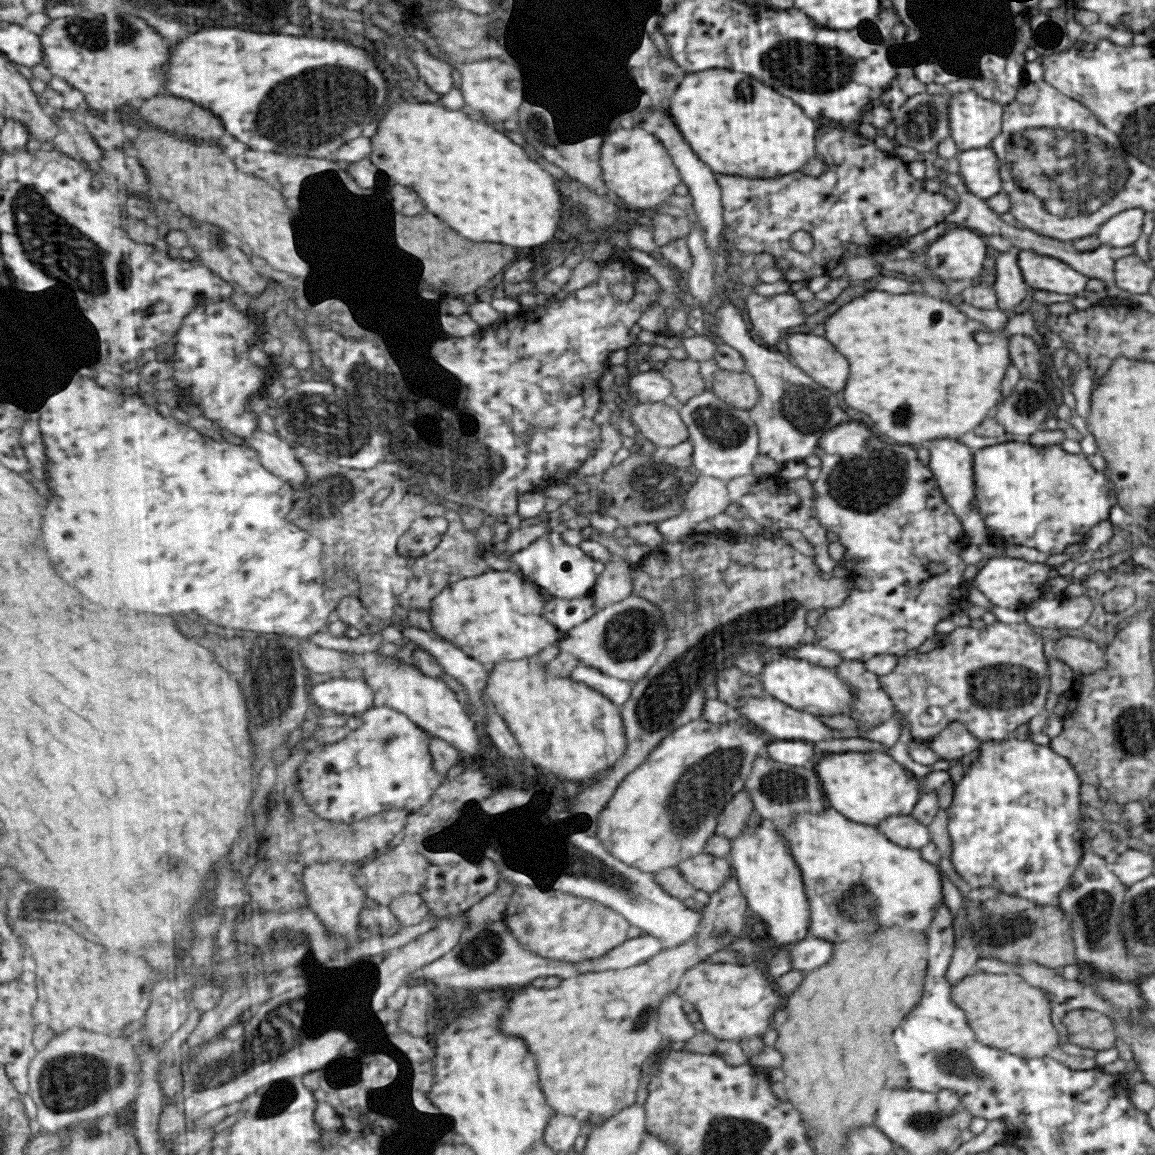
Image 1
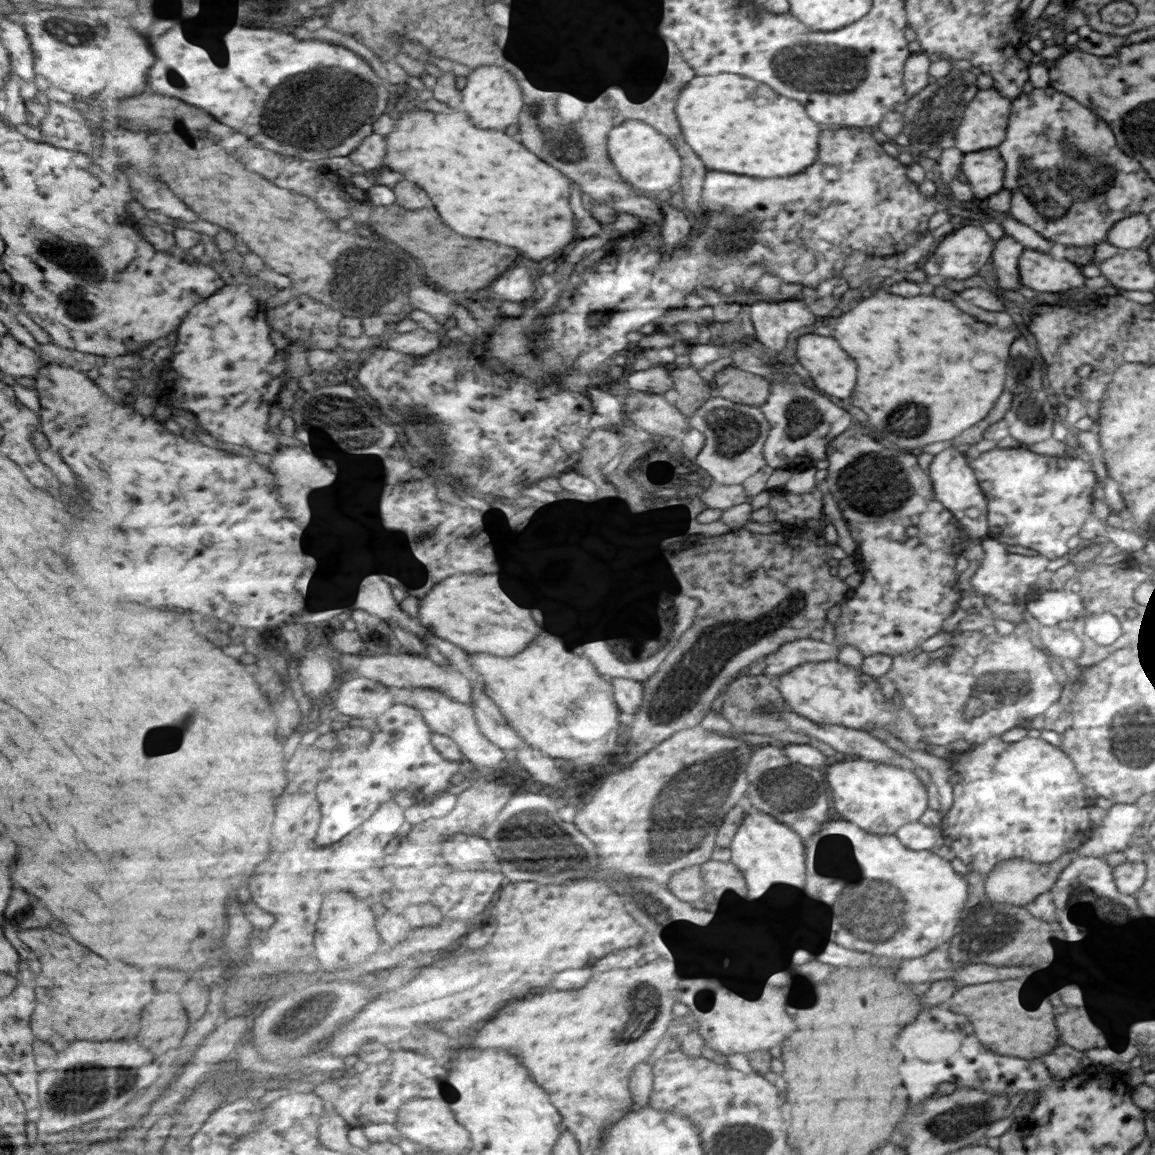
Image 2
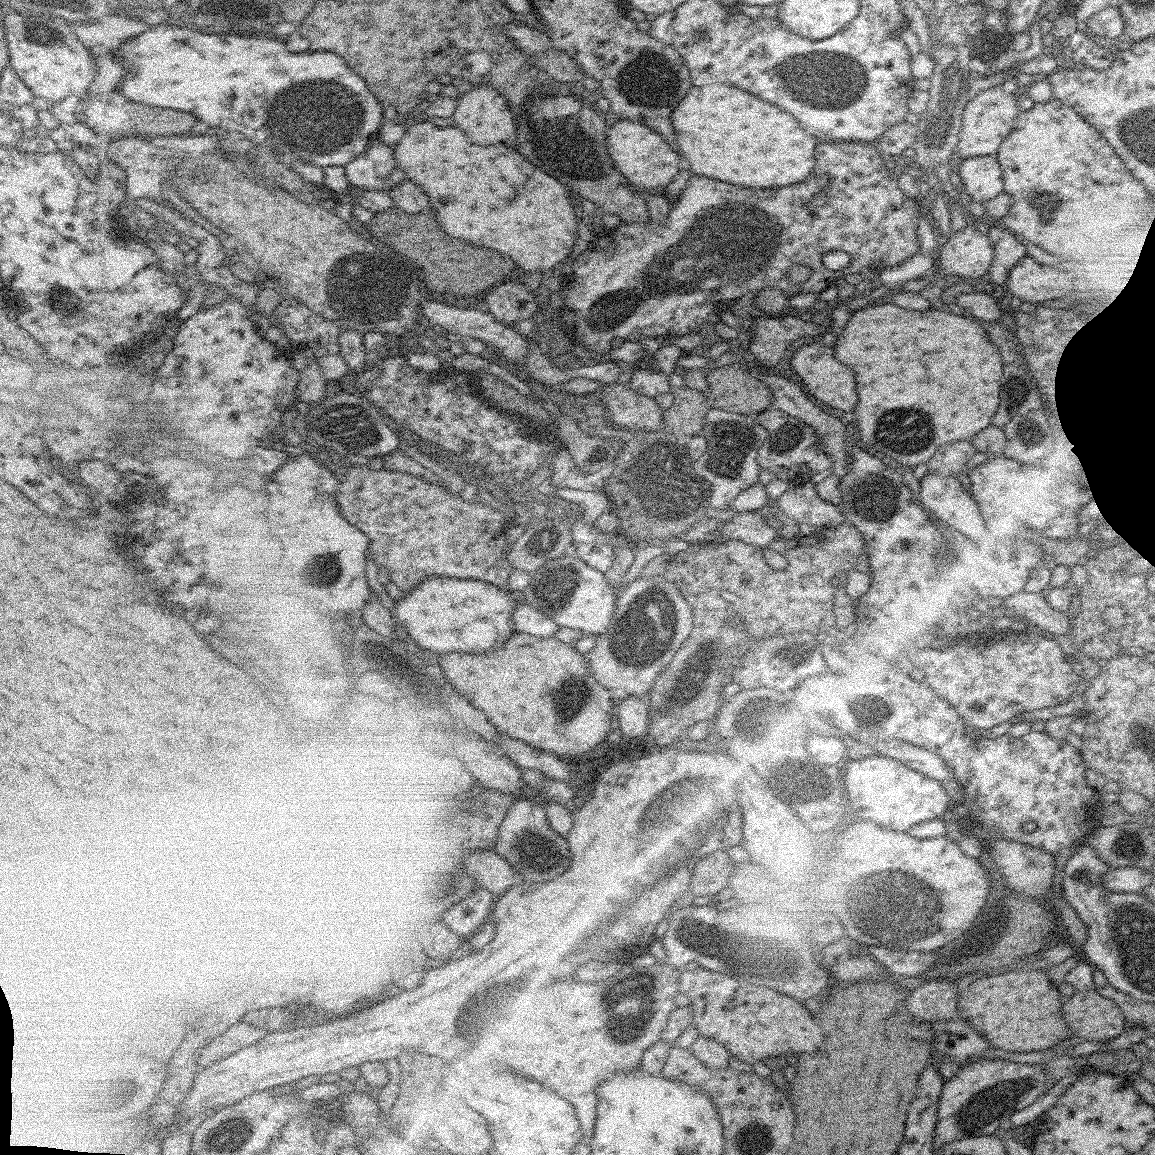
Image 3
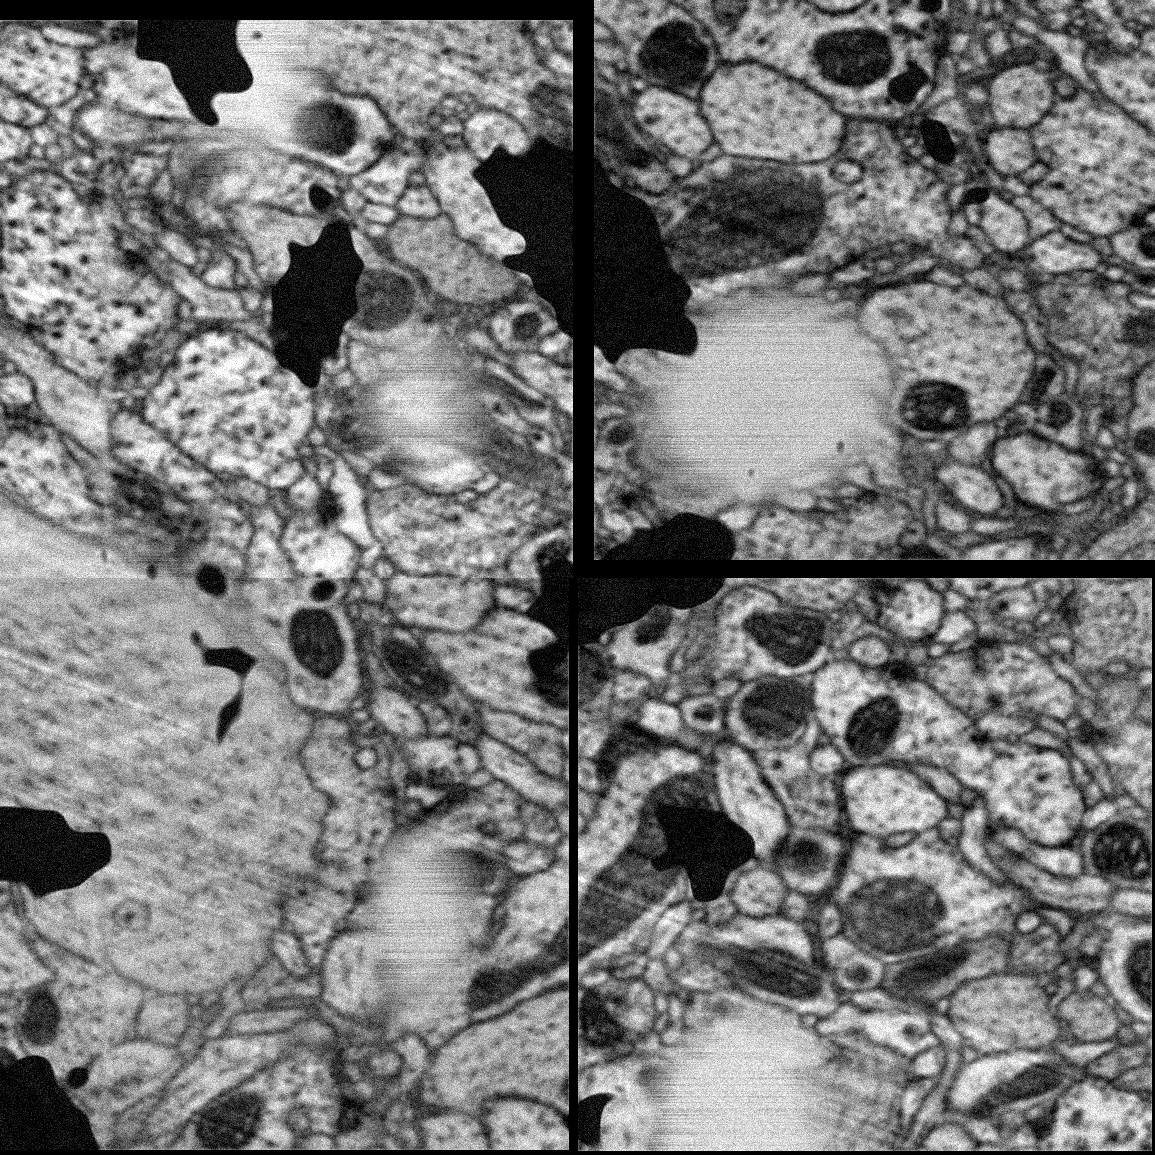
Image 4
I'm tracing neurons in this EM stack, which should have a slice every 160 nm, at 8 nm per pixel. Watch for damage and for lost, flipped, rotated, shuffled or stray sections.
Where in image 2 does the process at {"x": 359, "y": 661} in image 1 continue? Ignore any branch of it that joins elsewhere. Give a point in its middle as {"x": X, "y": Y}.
{"x": 445, "y": 716}

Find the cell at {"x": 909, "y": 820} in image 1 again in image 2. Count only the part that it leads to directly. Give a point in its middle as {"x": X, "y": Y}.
{"x": 917, "y": 836}

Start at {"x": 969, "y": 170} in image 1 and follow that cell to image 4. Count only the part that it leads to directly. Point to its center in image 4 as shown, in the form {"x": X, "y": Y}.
{"x": 1010, "y": 151}

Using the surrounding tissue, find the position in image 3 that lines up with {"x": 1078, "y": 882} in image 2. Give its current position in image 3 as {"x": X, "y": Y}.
{"x": 1086, "y": 874}

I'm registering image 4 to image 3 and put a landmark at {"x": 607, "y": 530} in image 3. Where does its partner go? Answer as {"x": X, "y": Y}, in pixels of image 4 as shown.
{"x": 631, "y": 504}

